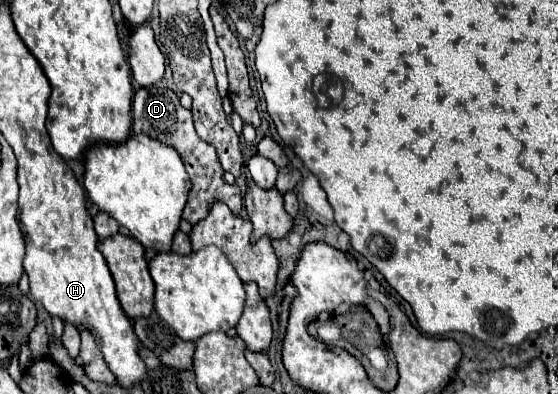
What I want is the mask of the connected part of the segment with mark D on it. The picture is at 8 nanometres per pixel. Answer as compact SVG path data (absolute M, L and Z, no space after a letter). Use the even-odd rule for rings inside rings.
M161 85L137 89L133 95L133 133L147 133L147 135L159 139L161 143L171 145L179 151L183 165L187 169L187 175L191 179L189 199L183 209L183 219L187 219L191 225L195 225L197 221L201 221L207 215L207 209L211 207L213 201L223 201L235 215L241 211L241 207L243 207L241 189L237 185L229 185L223 181L225 171L217 159L215 149L197 135L197 131L193 127L191 111L181 107L175 91L161 87Z

